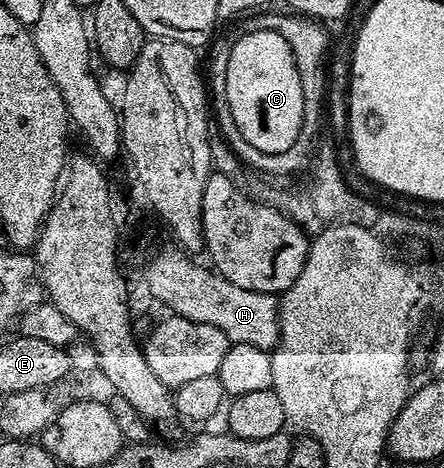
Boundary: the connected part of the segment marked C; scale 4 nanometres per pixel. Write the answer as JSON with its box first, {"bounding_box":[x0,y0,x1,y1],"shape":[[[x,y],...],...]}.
{"bounding_box":[226,30,306,153],"shape":[[[277,30],[250,31],[235,38],[232,50],[227,50],[226,63],[226,103],[230,107],[230,115],[249,149],[257,149],[263,153],[285,153],[292,148],[298,139],[300,128],[304,122],[304,103],[306,88],[301,84],[298,70],[294,63],[294,54],[290,44]]]}

